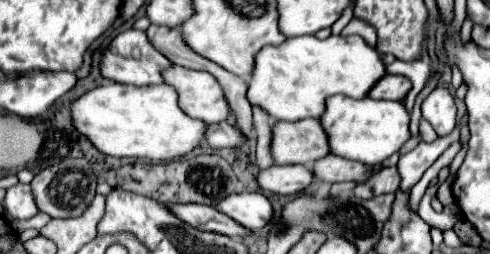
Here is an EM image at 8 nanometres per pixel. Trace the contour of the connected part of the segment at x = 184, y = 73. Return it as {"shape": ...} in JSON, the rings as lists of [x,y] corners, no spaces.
{"shape":[[[181,66],[165,70],[165,84],[179,92],[179,104],[189,116],[207,124],[225,122],[231,114],[223,88],[209,72],[197,72]]]}

